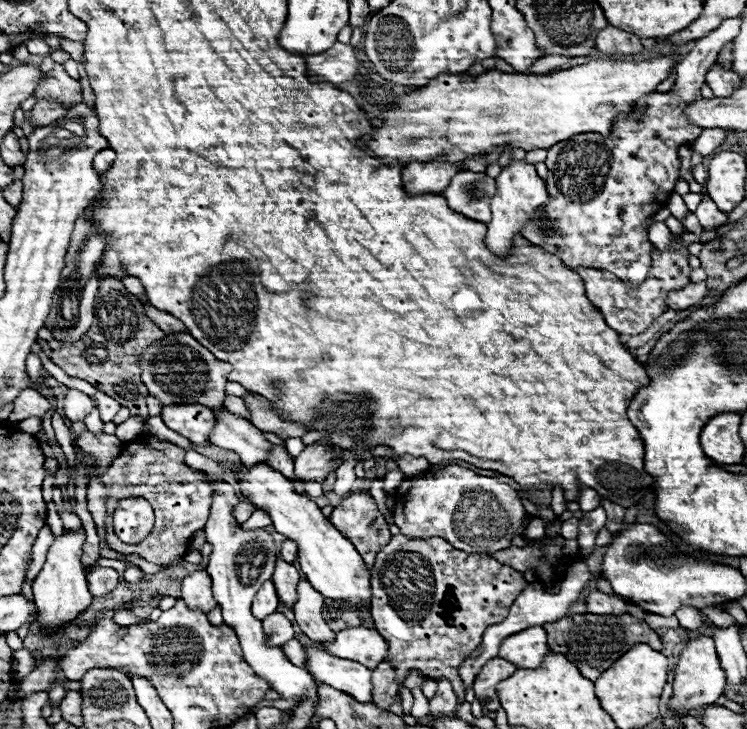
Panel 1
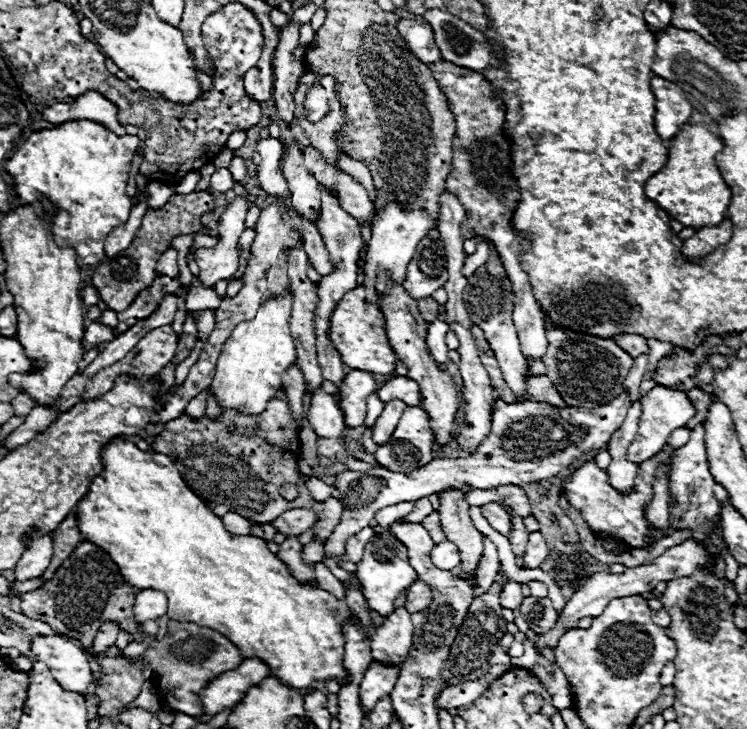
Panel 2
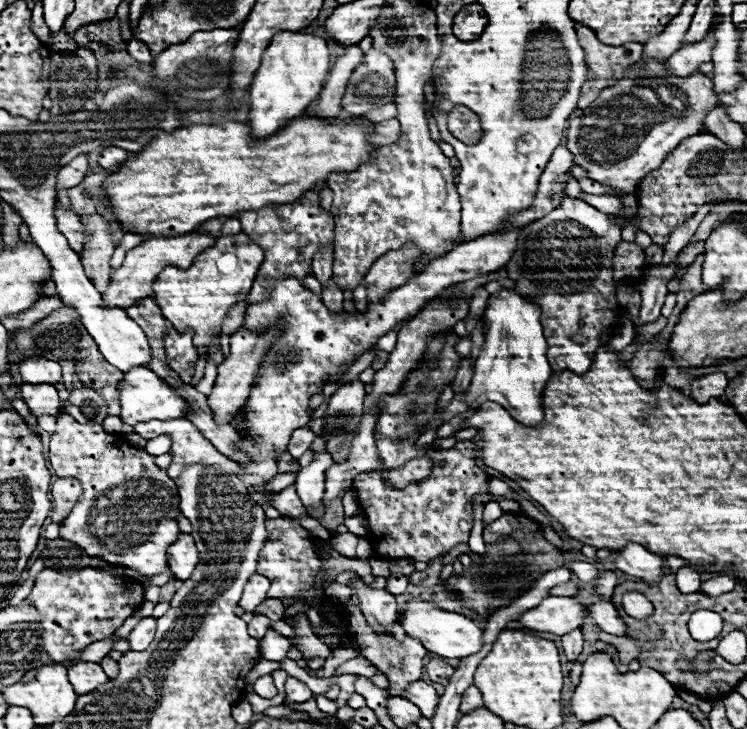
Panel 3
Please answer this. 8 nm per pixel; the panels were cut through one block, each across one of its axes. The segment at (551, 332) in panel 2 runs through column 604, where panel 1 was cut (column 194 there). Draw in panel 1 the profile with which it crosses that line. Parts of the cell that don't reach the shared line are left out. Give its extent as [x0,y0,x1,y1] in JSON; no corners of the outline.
[142,334,230,408]

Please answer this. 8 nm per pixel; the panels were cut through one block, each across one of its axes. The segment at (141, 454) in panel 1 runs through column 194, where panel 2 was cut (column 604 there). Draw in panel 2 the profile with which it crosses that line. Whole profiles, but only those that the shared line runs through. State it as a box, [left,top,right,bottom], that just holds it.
[562,448,672,548]

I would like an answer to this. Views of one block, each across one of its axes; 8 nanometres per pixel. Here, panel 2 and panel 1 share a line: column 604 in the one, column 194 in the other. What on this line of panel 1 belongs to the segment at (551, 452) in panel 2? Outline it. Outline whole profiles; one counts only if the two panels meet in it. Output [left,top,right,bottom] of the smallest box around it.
[160,404,216,448]

